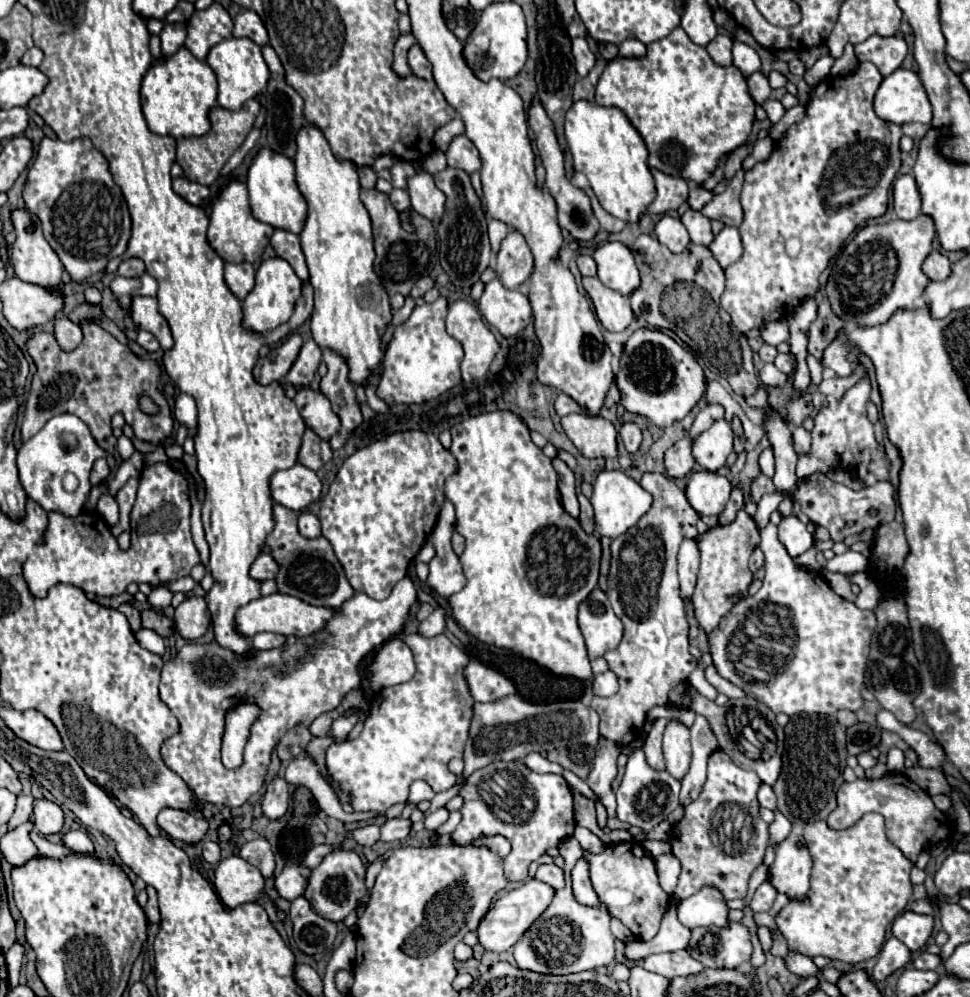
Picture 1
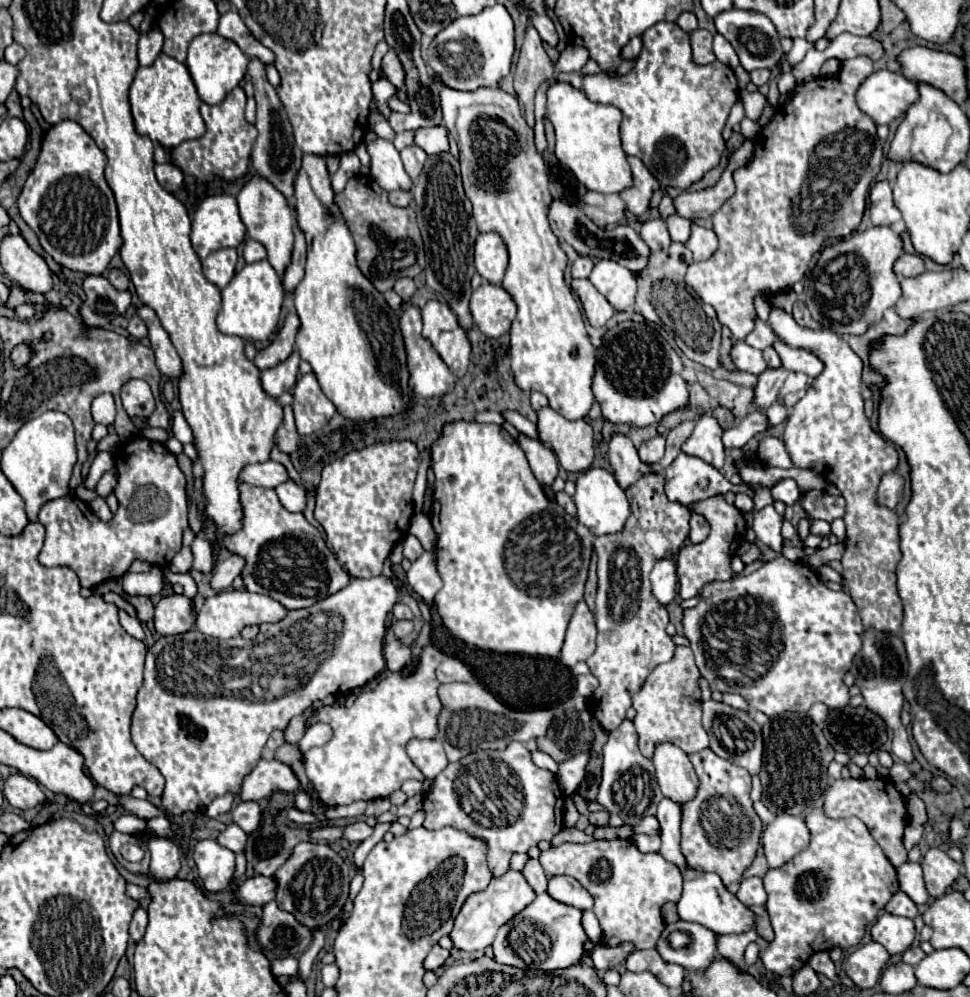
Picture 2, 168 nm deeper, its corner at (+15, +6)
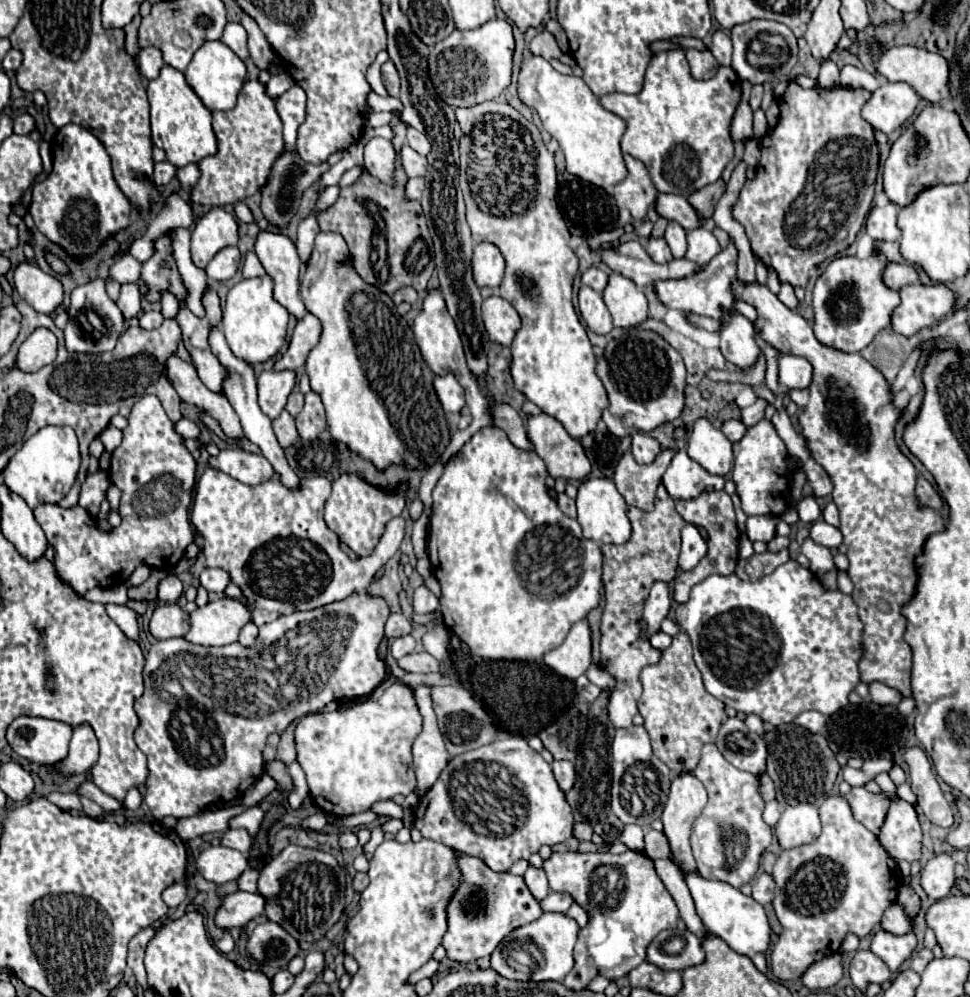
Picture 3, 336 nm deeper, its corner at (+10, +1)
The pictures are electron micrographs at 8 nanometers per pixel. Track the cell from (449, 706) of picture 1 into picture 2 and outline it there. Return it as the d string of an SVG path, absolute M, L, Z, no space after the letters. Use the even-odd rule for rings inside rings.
M428 646L420 666L410 676L394 672L374 688L362 690L350 708L322 706L308 716L306 722L326 722L332 728L332 738L324 746L314 746L304 754L306 776L326 806L386 798L410 778L424 780L406 754L406 742L410 738L436 736L436 714L440 714L436 690L440 682L434 670L442 658L444 654L440 650Z

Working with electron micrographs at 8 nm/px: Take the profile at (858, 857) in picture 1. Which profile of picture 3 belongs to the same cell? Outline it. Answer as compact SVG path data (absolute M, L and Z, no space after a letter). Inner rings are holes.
M827 797L819 807L819 817L823 823L823 833L809 845L783 851L773 867L773 879L777 885L773 909L783 927L783 933L771 951L771 973L779 981L799 979L811 963L837 953L845 935L853 933L859 939L869 935L873 927L879 925L883 911L895 903L903 881L897 863L881 847L877 837L853 819L851 809L843 797Z

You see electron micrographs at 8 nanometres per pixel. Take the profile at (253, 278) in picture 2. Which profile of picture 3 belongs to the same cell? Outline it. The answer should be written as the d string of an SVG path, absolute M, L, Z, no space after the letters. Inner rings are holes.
M269 275L243 279L229 289L223 309L223 333L237 357L255 365L277 355L285 343L287 323L289 313L273 299L273 279L269 279Z

